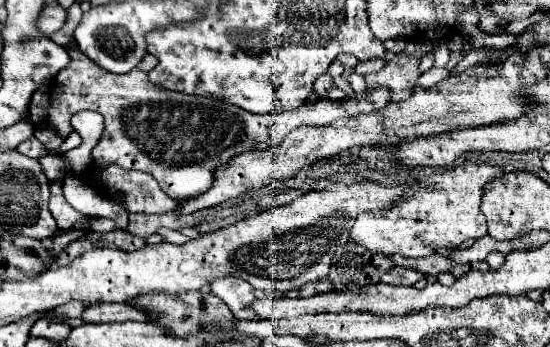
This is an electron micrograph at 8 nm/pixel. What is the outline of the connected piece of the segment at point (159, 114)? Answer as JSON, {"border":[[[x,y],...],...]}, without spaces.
{"border":[[[76,45],[66,47],[66,51],[70,55],[70,65],[54,79],[48,125],[66,137],[72,131],[70,117],[74,113],[82,109],[102,113],[104,133],[92,149],[94,167],[118,163],[126,169],[148,171],[154,179],[158,179],[162,191],[176,201],[206,193],[214,183],[214,169],[226,165],[234,155],[254,151],[256,147],[277,147],[294,127],[326,126],[339,118],[382,109],[392,95],[388,87],[368,87],[366,93],[340,102],[319,98],[294,111],[254,114],[214,97],[186,95],[152,85],[148,81],[148,71],[156,63],[152,55],[146,55],[146,59],[142,59],[142,63],[126,75],[110,75],[96,63],[90,63]]]}

